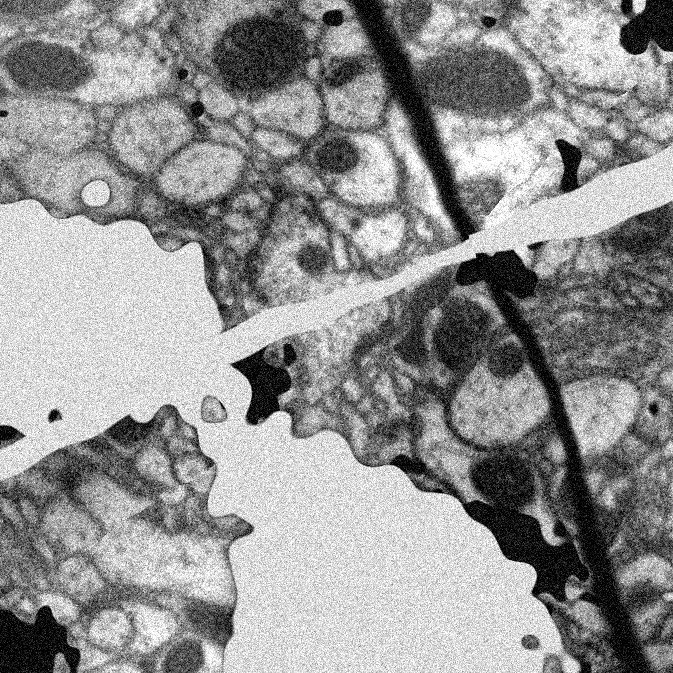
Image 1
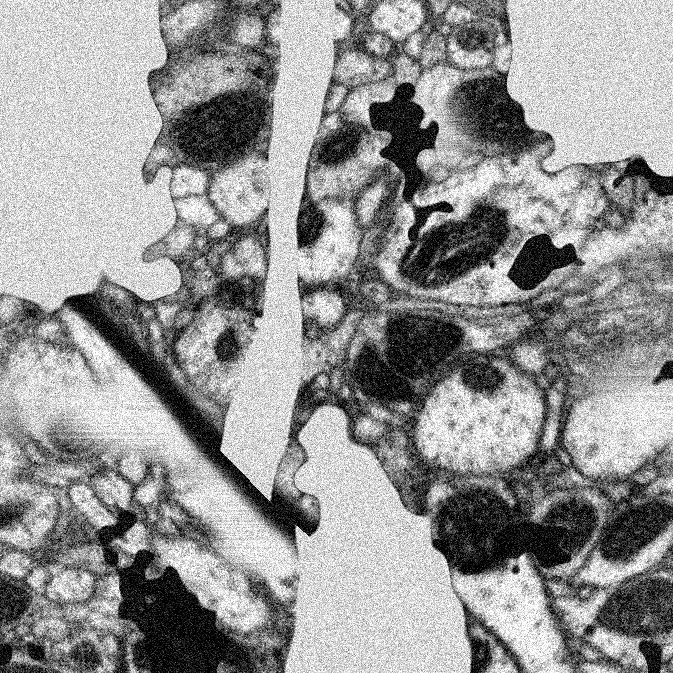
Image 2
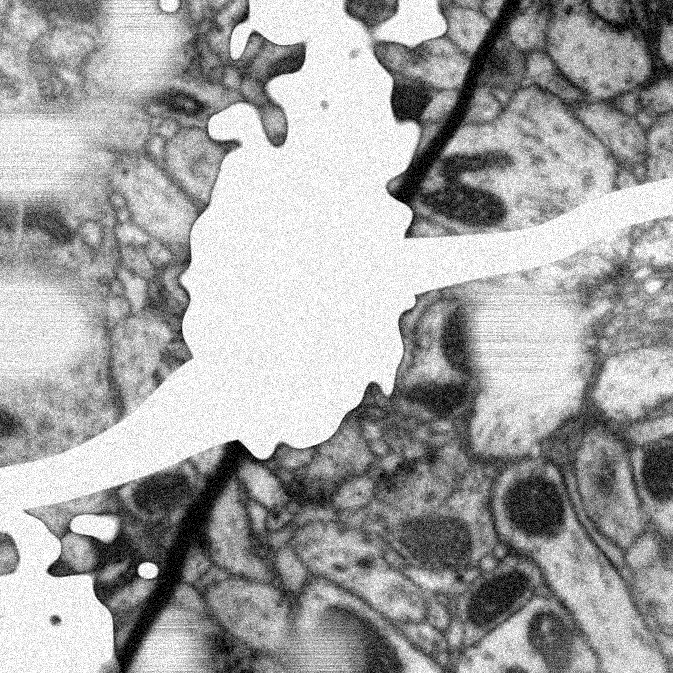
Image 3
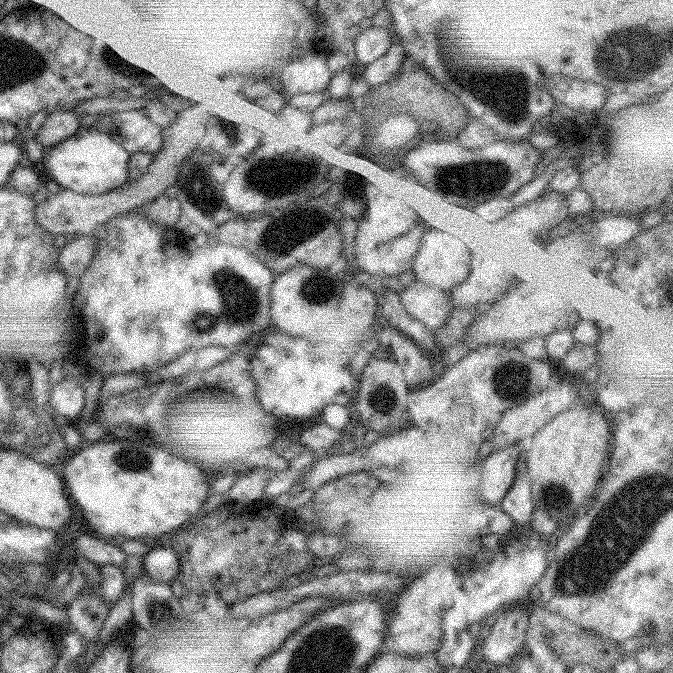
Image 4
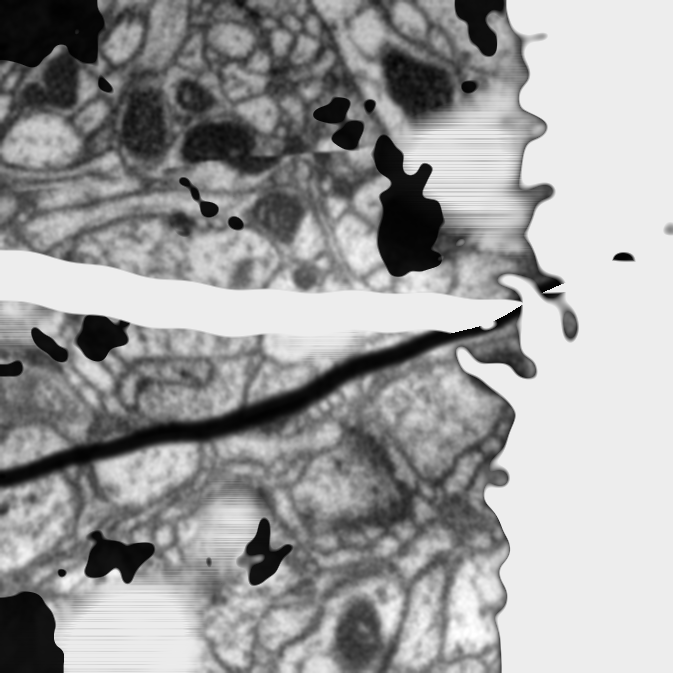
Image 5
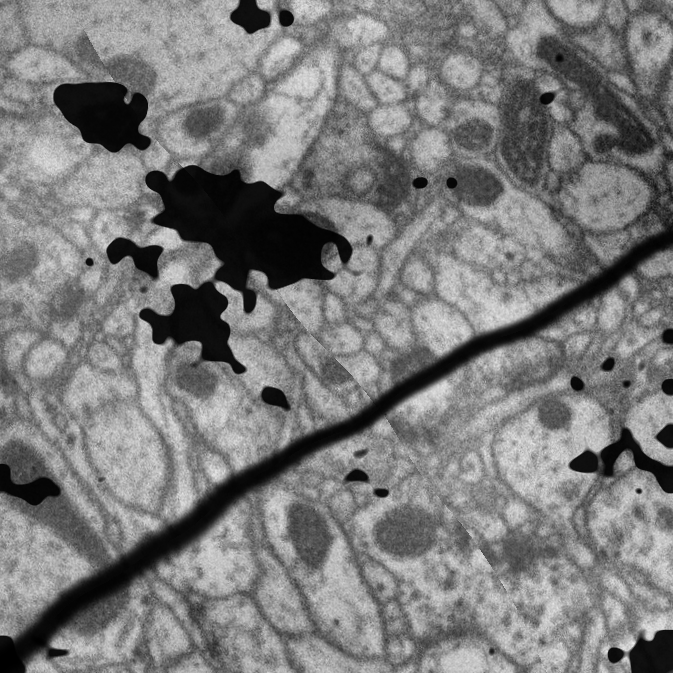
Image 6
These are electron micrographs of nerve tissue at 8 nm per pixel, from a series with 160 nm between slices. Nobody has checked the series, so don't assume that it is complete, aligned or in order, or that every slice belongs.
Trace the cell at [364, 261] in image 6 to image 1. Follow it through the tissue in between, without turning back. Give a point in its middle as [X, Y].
[293, 108]

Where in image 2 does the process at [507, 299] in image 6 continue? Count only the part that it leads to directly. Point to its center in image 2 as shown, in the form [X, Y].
[483, 237]

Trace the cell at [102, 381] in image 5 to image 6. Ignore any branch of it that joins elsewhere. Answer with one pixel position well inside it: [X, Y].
[612, 311]

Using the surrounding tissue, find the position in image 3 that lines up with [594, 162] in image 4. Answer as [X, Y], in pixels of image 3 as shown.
[155, 109]

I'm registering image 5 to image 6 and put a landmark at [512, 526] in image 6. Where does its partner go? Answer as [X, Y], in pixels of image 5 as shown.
[163, 526]

